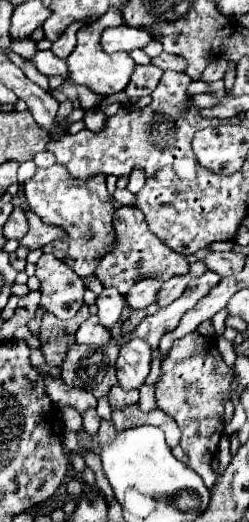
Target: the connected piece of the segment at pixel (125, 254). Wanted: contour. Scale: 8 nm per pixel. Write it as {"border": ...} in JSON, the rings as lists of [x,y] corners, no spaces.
{"border":[[[120,206],[116,210],[114,230],[116,230],[114,246],[110,252],[98,258],[98,266],[96,266],[96,276],[104,284],[104,288],[118,288],[118,292],[124,296],[142,278],[170,280],[176,274],[188,272],[188,260],[182,254],[172,252],[166,244],[162,244],[154,236],[146,226],[144,214],[138,212],[134,206]]]}

